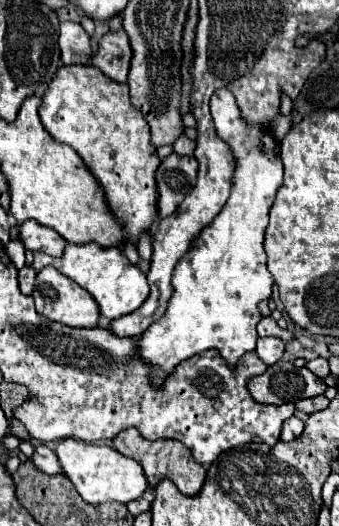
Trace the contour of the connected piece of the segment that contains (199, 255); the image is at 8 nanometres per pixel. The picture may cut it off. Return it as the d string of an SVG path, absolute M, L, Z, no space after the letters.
M226 88L214 92L210 110L218 136L230 144L236 158L234 184L222 212L202 230L192 250L174 268L174 296L166 314L140 336L138 354L154 366L154 380L162 380L178 362L210 348L220 350L226 364L234 368L256 346L256 324L262 318L258 302L270 296L274 284L266 268L264 234L268 210L282 186L278 142L272 132L246 126L234 96Z

